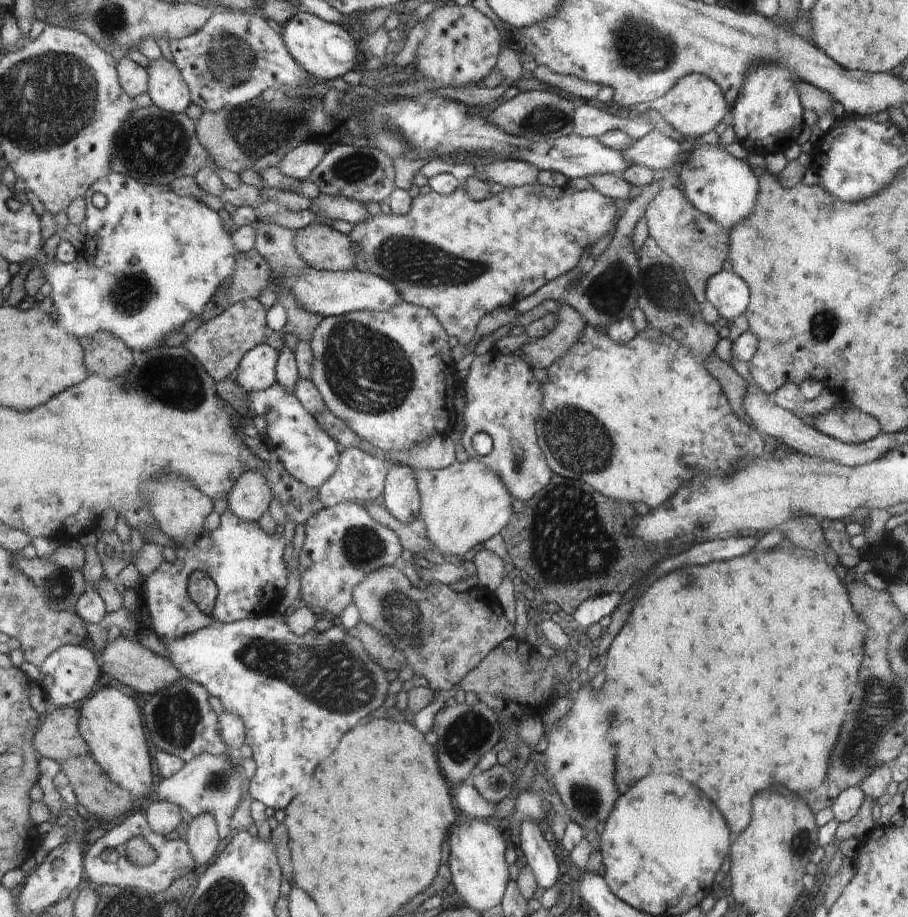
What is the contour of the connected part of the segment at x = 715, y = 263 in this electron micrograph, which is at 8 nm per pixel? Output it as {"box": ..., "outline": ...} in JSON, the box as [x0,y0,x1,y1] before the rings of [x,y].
{"box":[644,185,730,305],"outline":[[[674,185],[664,186],[660,189],[659,194],[646,208],[644,218],[647,221],[650,237],[659,244],[666,255],[674,259],[682,270],[686,272],[687,286],[690,288],[695,302],[698,302],[700,305],[706,303],[707,283],[712,277],[715,277],[717,273],[723,270],[724,263],[730,258],[730,235],[728,232],[723,227],[720,227],[714,219],[691,206],[691,203],[687,202],[682,192],[678,191]]]}

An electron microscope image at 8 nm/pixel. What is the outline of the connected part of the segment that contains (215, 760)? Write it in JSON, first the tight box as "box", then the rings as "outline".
{"box":[155,753,242,839],"outline":[[[228,753],[224,755],[199,755],[168,779],[162,780],[155,793],[156,801],[167,801],[176,804],[188,813],[190,817],[210,812],[215,819],[220,839],[230,834],[230,818],[236,812],[236,806],[242,798],[242,776],[236,770],[236,762]]]}

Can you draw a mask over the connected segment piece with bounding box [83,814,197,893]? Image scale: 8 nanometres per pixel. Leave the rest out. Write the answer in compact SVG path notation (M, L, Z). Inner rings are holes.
M130 814L128 818L113 823L109 831L101 838L98 838L92 845L86 847L83 864L86 868L85 881L93 885L110 885L121 888L141 888L151 893L162 893L167 890L170 884L182 876L182 874L194 871L195 861L191 858L189 847L184 840L169 840L167 837L155 834L146 823L145 816L142 814ZM134 836L142 836L154 846L158 858L152 866L138 868L128 860L126 855L126 842Z

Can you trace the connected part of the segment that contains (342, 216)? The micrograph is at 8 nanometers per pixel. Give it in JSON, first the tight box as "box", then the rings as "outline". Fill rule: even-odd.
{"box":[311,195,370,224],"outline":[[[327,195],[318,196],[312,201],[311,210],[321,217],[322,221],[337,221],[342,220],[350,224],[357,224],[367,220],[370,214],[367,212],[364,203],[347,198],[347,197],[332,197]]]}

